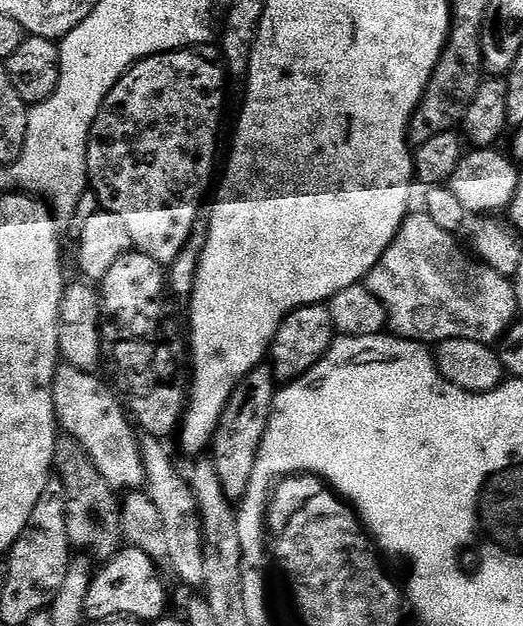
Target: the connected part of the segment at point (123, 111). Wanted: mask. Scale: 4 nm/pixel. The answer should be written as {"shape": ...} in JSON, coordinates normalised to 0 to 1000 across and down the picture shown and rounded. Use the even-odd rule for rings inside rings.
{"shape":[[[344,77],[340,83],[314,83],[302,89],[283,89],[277,96],[268,96],[256,102],[245,115],[228,125],[228,131],[205,150],[205,157],[193,166],[189,182],[174,201],[170,216],[170,238],[166,240],[166,265],[170,267],[170,300],[185,312],[185,319],[199,337],[212,342],[228,342],[235,361],[243,361],[243,374],[250,374],[250,387],[256,398],[304,419],[310,425],[329,425],[335,412],[358,393],[358,387],[369,364],[380,355],[377,345],[384,339],[384,324],[392,319],[392,305],[400,300],[400,292],[409,292],[407,267],[415,262],[415,222],[423,217],[423,184],[430,179],[430,128],[434,115],[419,101],[417,91],[407,89],[400,80],[379,80],[377,77]]]}

